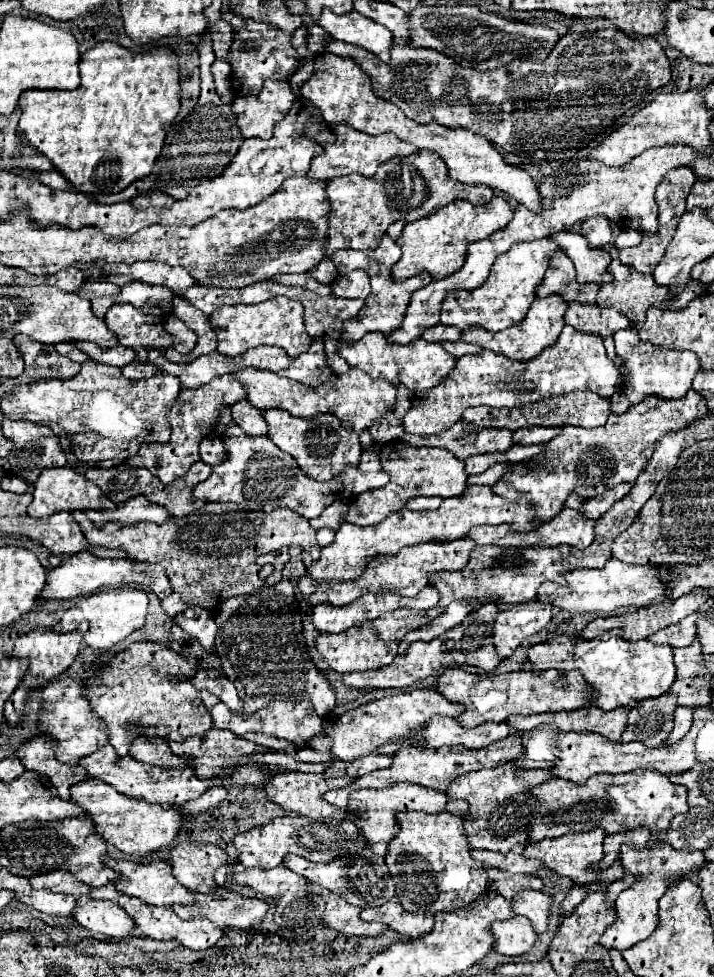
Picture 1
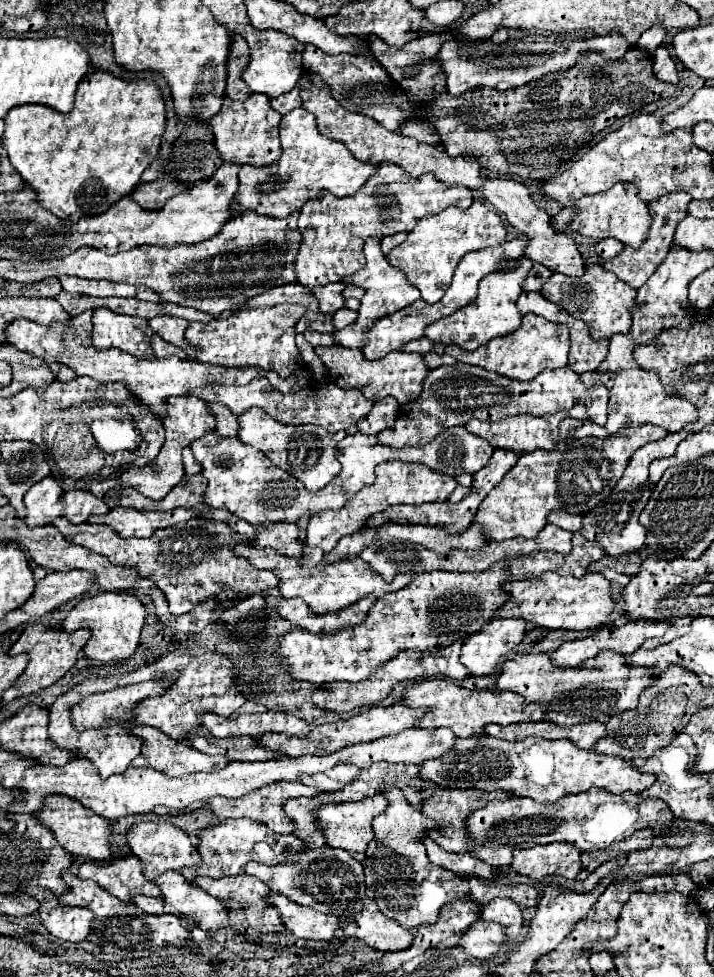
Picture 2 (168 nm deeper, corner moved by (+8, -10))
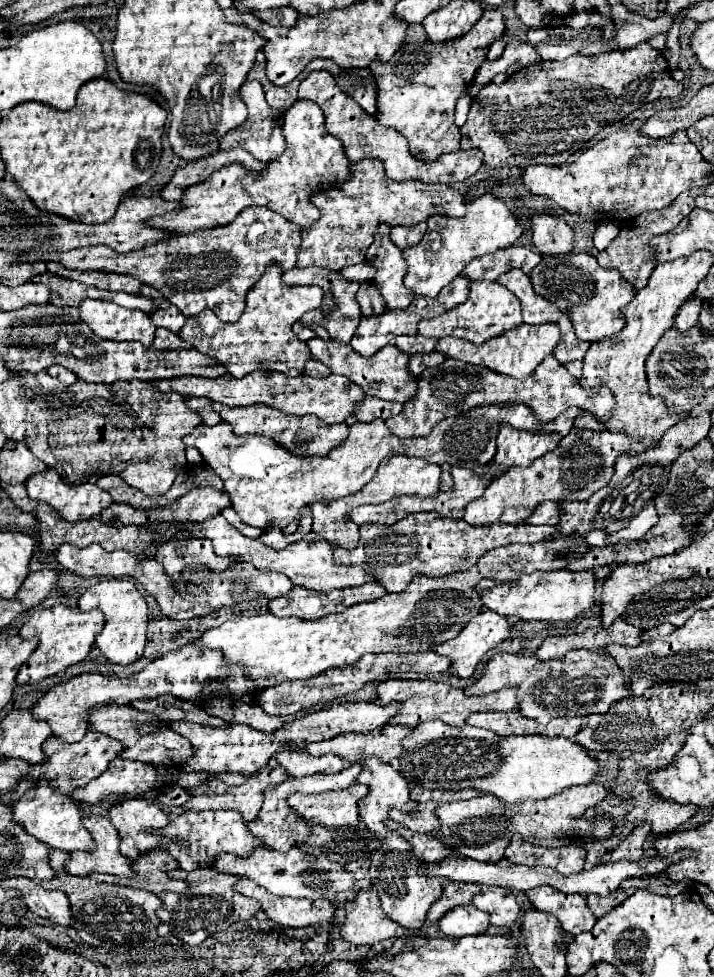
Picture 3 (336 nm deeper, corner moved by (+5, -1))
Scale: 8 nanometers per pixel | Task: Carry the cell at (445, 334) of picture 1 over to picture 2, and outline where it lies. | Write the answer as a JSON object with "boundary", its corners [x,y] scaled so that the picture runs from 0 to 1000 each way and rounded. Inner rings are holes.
{"boundary":[[[588,346],[588,348],[577,348],[577,350],[566,352],[563,358],[569,358],[569,360],[585,360],[585,362],[599,362],[599,360],[613,358],[619,362],[622,360],[622,352],[608,352],[599,346]]]}

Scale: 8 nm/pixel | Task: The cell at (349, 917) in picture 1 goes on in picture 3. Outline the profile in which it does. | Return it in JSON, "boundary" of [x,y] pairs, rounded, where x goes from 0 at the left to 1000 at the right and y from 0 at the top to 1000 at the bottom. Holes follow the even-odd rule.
{"boundary":[[[338,900],[335,912],[340,916],[349,916],[360,920],[368,928],[368,932],[377,937],[380,943],[385,943],[394,949],[433,949],[455,945],[466,939],[469,928],[461,926],[458,920],[408,920],[408,918],[388,918],[377,916],[366,906]]]}

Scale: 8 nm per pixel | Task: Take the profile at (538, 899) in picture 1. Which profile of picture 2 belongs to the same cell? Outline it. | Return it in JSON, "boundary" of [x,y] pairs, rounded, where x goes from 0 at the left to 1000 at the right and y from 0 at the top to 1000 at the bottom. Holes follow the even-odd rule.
{"boundary":[[[709,919],[686,921],[675,929],[672,940],[703,946],[709,950],[709,956],[717,960],[725,958],[731,952],[731,931],[725,929],[725,925],[720,925],[717,921],[709,921]]]}

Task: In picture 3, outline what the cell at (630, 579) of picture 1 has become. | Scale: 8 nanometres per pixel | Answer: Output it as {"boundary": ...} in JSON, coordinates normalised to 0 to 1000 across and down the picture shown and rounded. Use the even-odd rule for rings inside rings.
{"boundary":[[[749,584],[744,589],[730,589],[724,595],[710,597],[674,597],[668,605],[682,623],[704,632],[727,632],[732,636],[761,634],[761,636],[789,636],[797,638],[831,621],[833,609],[833,586],[831,584]]]}

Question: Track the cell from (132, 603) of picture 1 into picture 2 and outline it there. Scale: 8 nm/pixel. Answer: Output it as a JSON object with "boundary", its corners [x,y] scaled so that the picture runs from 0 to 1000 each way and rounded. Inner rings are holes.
{"boundary":[[[143,606],[129,612],[112,614],[95,626],[95,631],[90,635],[90,645],[104,647],[109,643],[126,643],[129,651],[118,663],[118,669],[120,669],[120,673],[151,680],[160,676],[179,676],[190,667],[193,655],[196,655],[196,645],[202,641],[202,633],[204,633],[204,624],[188,608]]]}

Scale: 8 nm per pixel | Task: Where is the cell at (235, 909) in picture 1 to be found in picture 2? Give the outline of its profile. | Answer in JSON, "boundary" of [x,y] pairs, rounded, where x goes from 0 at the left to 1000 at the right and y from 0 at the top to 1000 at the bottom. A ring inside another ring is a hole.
{"boundary":[[[244,890],[230,893],[230,895],[224,895],[224,897],[216,901],[216,905],[218,905],[218,907],[224,909],[224,913],[227,913],[227,917],[224,917],[224,919],[185,917],[185,919],[190,919],[190,921],[188,921],[188,925],[190,925],[190,927],[196,927],[202,933],[210,933],[210,936],[238,933],[238,936],[244,936],[244,938],[249,938],[249,940],[272,942],[272,944],[275,944],[283,952],[289,952],[289,954],[308,952],[308,950],[319,944],[319,933],[311,929],[311,925],[308,925],[300,917],[289,915],[283,909],[269,907],[266,903],[261,903],[261,899],[258,899],[252,893],[244,893]]]}

